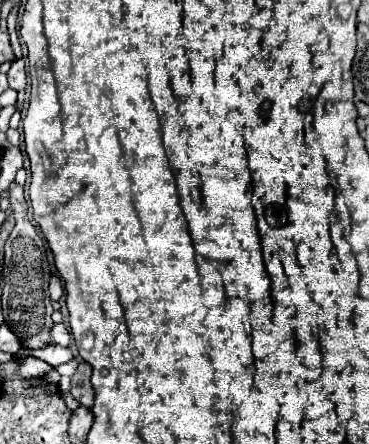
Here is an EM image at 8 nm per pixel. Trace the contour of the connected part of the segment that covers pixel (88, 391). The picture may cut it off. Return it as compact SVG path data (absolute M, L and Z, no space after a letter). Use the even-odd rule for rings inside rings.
M80 363L76 373L72 375L72 389L70 389L70 393L84 407L92 407L92 403L94 403L94 387L90 383L90 375L92 375L92 367L88 363Z

